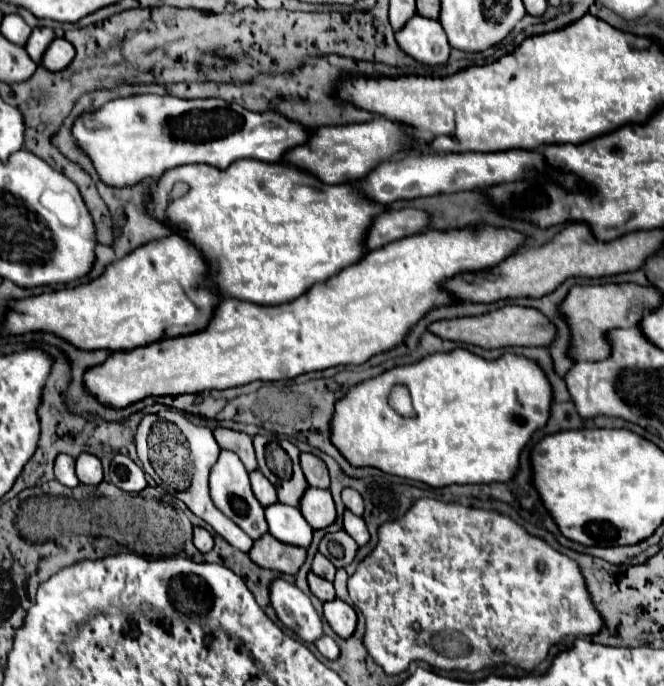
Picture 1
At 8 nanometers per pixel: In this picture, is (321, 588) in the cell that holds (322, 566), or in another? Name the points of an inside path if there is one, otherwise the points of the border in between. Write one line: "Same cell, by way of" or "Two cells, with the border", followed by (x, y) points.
Two cells, with the border (312, 571), (314, 572), (314, 574), (317, 574), (318, 576), (324, 578), (324, 580), (328, 580), (328, 582), (333, 582)

